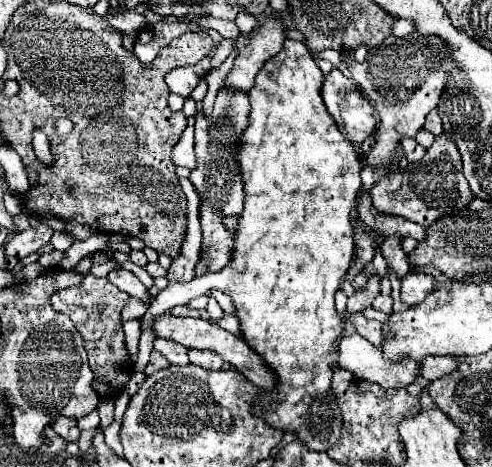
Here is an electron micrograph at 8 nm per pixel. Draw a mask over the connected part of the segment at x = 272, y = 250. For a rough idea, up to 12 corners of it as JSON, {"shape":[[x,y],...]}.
{"shape":[[287,39],[255,77],[245,209],[221,273],[153,319],[223,291],[279,377],[255,413],[311,451],[331,389],[361,161]]}

